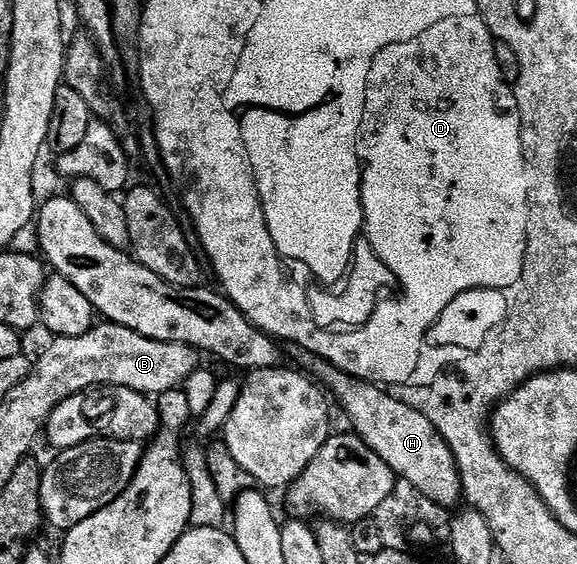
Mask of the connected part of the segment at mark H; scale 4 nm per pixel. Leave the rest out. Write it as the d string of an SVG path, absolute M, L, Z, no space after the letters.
M287 344L285 352L296 360L294 363L306 375L314 378L332 397L339 399L341 407L347 411L347 416L351 419L354 435L360 436L367 445L377 453L377 455L391 467L392 472L401 480L408 480L421 495L427 495L440 509L451 508L463 496L463 481L459 475L459 465L455 463L455 456L451 452L451 447L447 444L447 439L440 434L429 422L429 418L424 412L419 411L414 403L406 404L403 400L398 400L395 396L390 396L390 391L384 390L378 384L369 384L365 380L359 380L356 376L341 371L336 364L330 364L325 358L313 354L296 344Z

